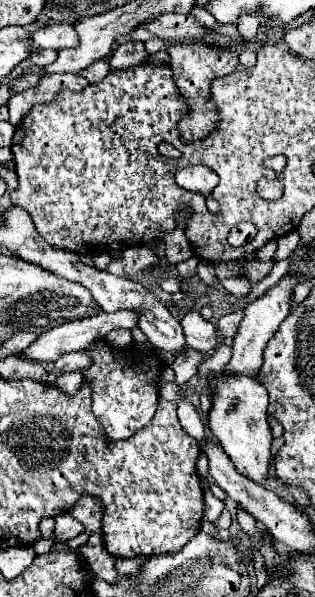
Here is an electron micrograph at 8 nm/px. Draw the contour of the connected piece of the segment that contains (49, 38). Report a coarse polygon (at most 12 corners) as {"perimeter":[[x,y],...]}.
{"perimeter":[[70,23],[32,31],[38,49],[76,45]]}

